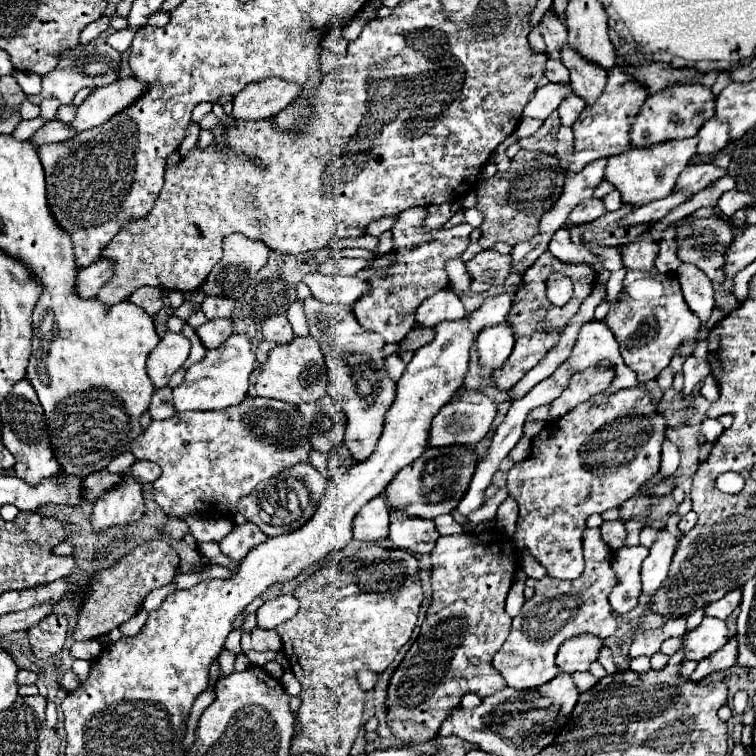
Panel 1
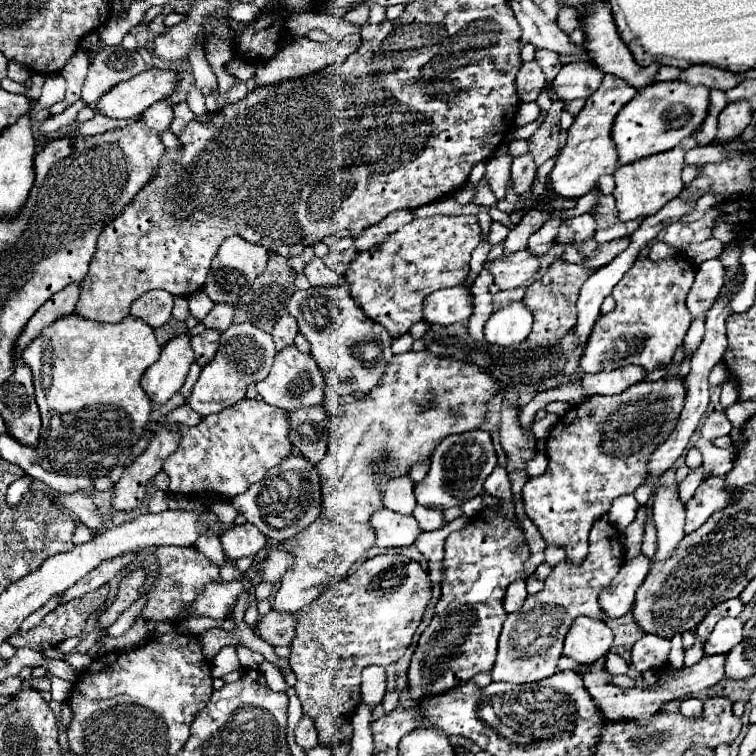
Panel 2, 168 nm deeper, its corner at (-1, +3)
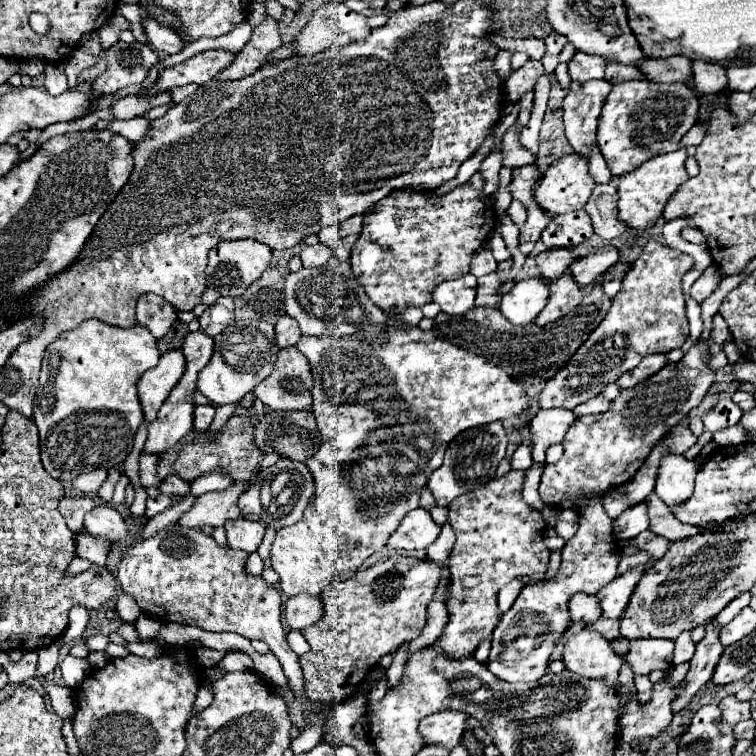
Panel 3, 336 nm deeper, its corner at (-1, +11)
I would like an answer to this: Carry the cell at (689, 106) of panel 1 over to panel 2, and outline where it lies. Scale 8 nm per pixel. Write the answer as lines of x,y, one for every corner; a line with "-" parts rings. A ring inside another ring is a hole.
660,81
640,89
636,97
618,113
612,139
618,149
620,163
632,163
652,153
676,147
684,137
692,135
708,115
710,89
704,85
688,85
686,81

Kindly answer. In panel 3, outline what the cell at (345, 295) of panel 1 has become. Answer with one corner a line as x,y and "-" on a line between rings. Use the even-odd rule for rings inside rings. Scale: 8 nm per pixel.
316,243
316,245
304,247
300,251
300,259
302,259
304,267
322,267
322,265
328,263
330,257
332,257
332,251
324,243

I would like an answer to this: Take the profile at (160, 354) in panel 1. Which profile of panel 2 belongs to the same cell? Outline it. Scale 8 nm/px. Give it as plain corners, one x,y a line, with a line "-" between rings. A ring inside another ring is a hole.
188,335
172,337
164,347
160,359
150,365
142,377
142,387
154,403
166,403
182,385
190,363
194,361

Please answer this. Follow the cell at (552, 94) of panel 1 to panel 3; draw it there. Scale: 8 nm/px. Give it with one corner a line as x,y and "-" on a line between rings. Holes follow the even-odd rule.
576,51
576,55
570,61
570,77
572,81
586,83
590,79
604,79
606,59
600,55
588,55

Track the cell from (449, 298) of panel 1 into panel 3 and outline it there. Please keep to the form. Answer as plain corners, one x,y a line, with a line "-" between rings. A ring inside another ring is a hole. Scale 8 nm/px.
470,273
454,281
444,281
434,289
434,301
448,315
464,315
468,309
474,309
476,285
476,277

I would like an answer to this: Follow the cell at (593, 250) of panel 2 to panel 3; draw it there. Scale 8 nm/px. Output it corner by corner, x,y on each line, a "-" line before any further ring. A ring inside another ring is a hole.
602,247
602,249
594,249
590,255
580,259
570,269
570,273
574,275
574,281
584,289
584,287
592,285
592,281
596,281
596,277
604,275
616,263
618,263
618,251
612,247

